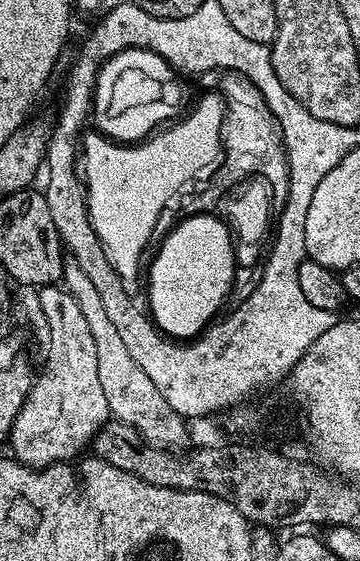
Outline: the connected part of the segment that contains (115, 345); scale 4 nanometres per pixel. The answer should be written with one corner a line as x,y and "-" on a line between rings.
71,259
66,260
63,285
75,299
75,303
79,303
79,311
83,311
83,316
87,319
87,328
95,339
99,383
103,386
103,396
107,398
107,407
112,420
122,421
135,427
135,431
139,431
144,441
148,441
157,449
184,450
190,444
188,443
189,429
185,426
188,425
186,418
179,416
175,407
171,407
171,403
163,399
163,395
159,395
159,387
155,387
155,383
151,383
150,377
147,376
147,371
143,371
143,367
135,363
115,323
111,323
107,311
103,311
103,299
99,299
99,291
95,291
95,283
91,283
91,279
83,275
83,269
79,267
79,263

